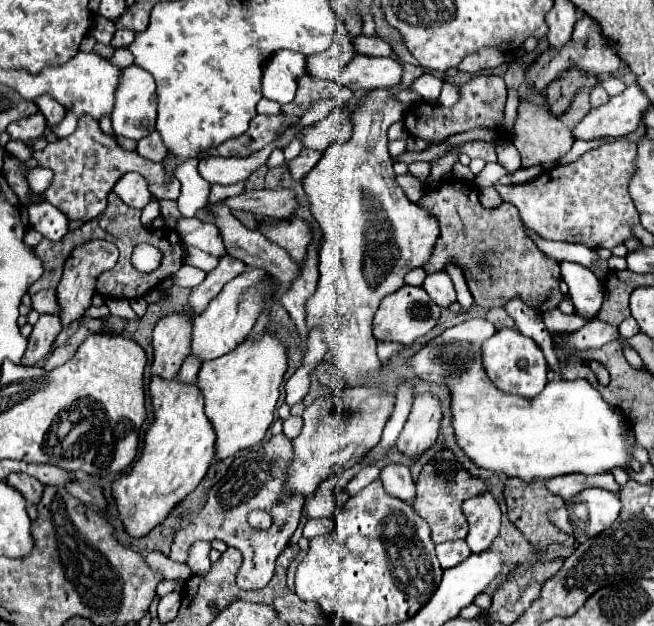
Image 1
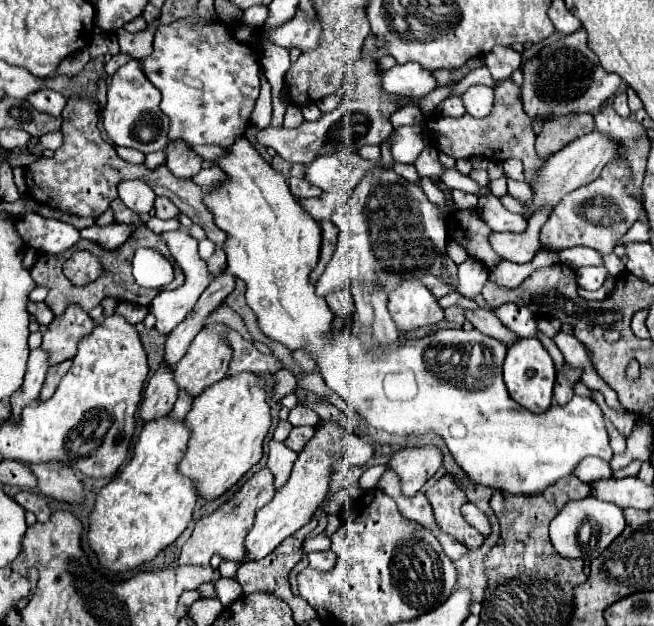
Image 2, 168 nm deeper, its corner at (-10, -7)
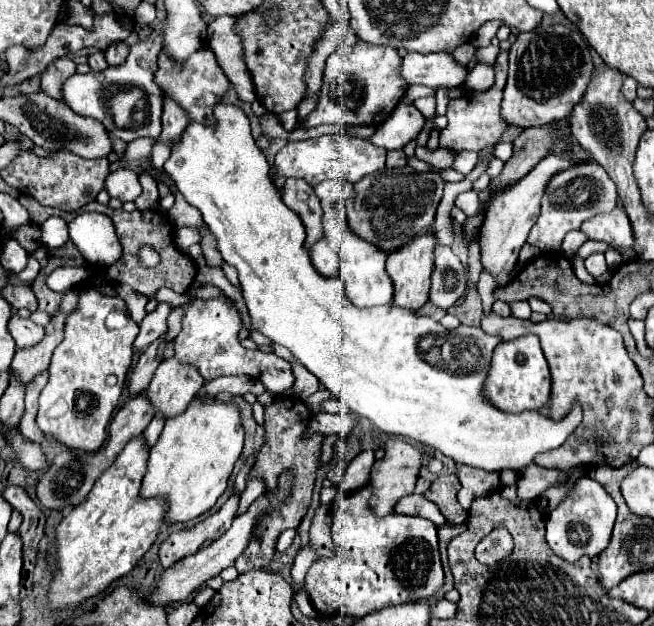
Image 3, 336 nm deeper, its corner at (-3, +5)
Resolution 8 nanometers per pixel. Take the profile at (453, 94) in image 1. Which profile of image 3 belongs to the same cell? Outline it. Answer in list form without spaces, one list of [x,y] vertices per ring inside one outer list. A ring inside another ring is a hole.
[[[477,64],[465,80],[465,90],[467,92],[487,92],[493,84],[493,68],[487,64]]]

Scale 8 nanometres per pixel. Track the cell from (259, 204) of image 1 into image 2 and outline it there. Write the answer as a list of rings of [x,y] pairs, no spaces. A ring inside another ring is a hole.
[[[324,192],[318,198],[306,198],[300,202],[300,206],[314,218],[314,220],[328,220],[338,204],[348,202],[348,194],[338,192]]]

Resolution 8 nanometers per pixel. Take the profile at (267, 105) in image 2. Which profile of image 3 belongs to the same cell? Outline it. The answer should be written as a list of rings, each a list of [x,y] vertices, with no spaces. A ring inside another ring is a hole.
[[[221,16],[215,18],[207,26],[209,32],[209,46],[213,48],[215,56],[219,58],[221,66],[227,68],[227,76],[231,78],[235,92],[241,102],[255,102],[255,84],[251,78],[251,72],[245,64],[245,48],[243,48],[243,38],[237,34],[237,22],[239,16]]]

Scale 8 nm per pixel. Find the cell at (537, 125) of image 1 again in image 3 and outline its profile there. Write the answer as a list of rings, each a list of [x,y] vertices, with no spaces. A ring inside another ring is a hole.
[[[505,50],[499,52],[497,62],[495,62],[495,84],[481,94],[465,94],[461,98],[455,98],[449,102],[447,108],[447,118],[449,124],[445,130],[441,130],[439,136],[439,146],[449,148],[453,152],[461,152],[461,150],[473,150],[473,152],[481,152],[485,148],[495,146],[503,132],[509,128],[507,122],[501,118],[501,100],[503,100],[503,88],[507,82],[507,54]]]

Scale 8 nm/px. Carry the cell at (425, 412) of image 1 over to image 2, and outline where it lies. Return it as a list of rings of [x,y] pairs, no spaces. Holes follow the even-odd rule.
[[[434,444],[410,446],[394,452],[390,458],[390,470],[400,478],[400,488],[404,496],[414,496],[420,488],[436,474],[442,464],[442,452]]]

